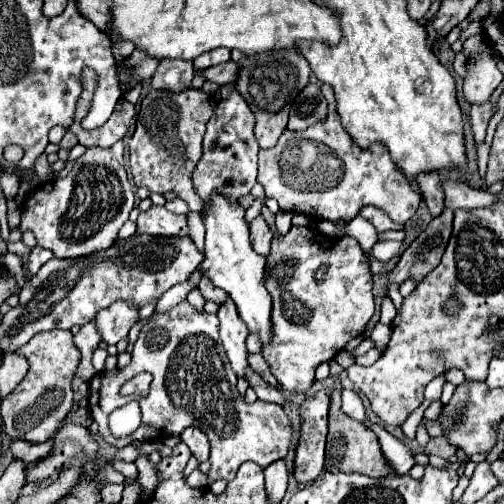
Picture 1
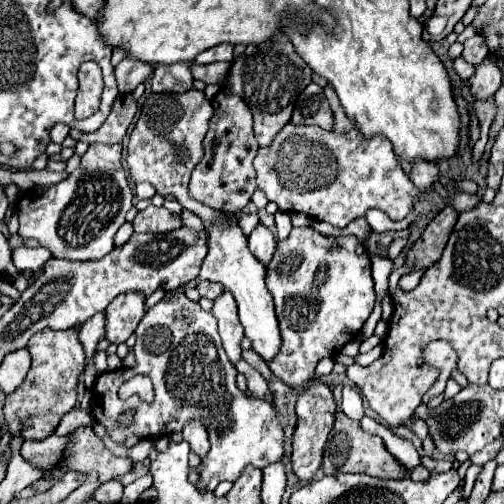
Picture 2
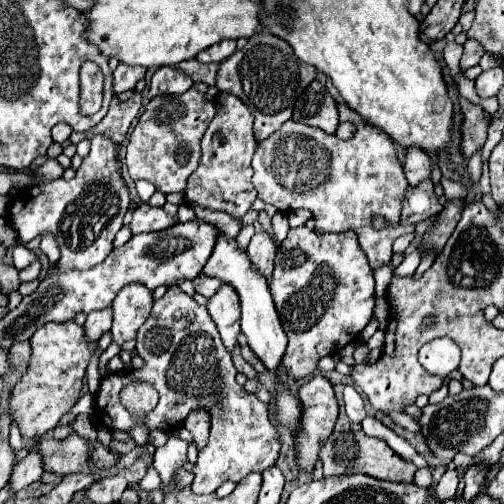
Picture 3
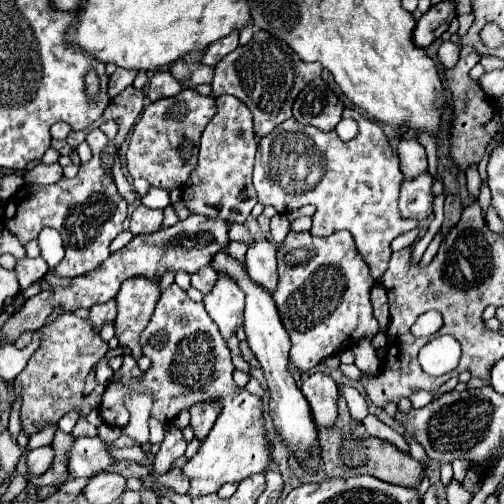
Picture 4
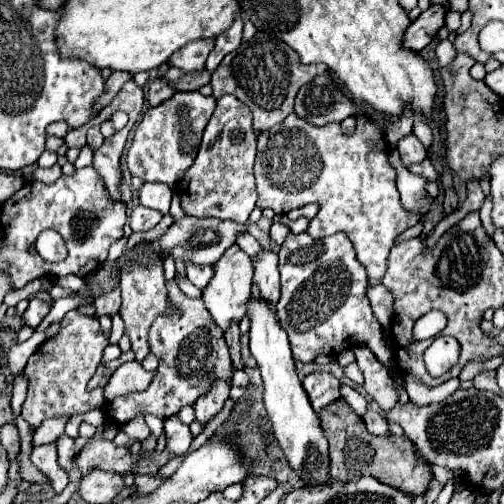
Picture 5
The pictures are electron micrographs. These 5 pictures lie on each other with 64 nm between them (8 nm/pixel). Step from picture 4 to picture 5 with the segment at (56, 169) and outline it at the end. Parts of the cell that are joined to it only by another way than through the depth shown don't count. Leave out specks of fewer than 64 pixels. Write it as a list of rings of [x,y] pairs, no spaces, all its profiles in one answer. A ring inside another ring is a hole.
[[[54,164],[54,166],[50,166],[50,168],[36,168],[34,170],[34,174],[28,178],[30,182],[44,182],[44,184],[52,184],[52,182],[56,182],[58,178],[62,176],[62,168],[58,166],[58,164]]]

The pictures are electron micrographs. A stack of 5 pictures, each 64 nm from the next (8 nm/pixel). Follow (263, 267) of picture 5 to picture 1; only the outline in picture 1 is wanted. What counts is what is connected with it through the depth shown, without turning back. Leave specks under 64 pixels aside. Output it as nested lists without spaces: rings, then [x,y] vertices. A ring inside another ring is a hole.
[[[256,216],[250,224],[250,240],[252,240],[252,248],[256,248],[258,254],[266,256],[270,250],[270,242],[272,242],[272,232],[264,220],[264,216]]]

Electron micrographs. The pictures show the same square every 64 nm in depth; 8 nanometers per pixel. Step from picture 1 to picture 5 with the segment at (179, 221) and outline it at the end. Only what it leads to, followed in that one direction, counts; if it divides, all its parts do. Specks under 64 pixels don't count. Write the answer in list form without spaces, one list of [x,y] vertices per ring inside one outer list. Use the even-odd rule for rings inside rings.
[[[136,206],[132,210],[132,216],[130,216],[130,228],[132,228],[132,232],[148,232],[160,220],[162,220],[162,212],[150,210],[150,208],[144,208],[144,206]]]

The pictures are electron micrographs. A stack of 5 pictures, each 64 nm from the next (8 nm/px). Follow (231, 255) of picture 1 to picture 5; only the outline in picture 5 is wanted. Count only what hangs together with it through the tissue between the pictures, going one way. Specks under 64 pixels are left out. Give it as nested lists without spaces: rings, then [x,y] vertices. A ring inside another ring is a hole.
[[[250,296],[248,300],[248,318],[250,318],[250,352],[258,362],[262,382],[264,382],[264,404],[270,416],[272,432],[282,446],[290,466],[306,480],[306,484],[326,484],[328,480],[328,442],[320,428],[320,418],[310,406],[310,400],[302,388],[300,378],[294,370],[294,358],[290,352],[290,340],[276,320],[272,306],[264,298]]]

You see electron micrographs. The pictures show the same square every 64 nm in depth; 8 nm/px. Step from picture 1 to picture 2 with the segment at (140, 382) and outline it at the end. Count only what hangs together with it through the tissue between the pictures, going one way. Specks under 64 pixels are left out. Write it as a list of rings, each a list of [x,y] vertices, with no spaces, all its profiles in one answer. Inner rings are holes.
[[[134,376],[120,388],[120,398],[130,398],[132,394],[138,394],[144,402],[152,402],[154,392],[152,392],[152,382],[148,376]]]

